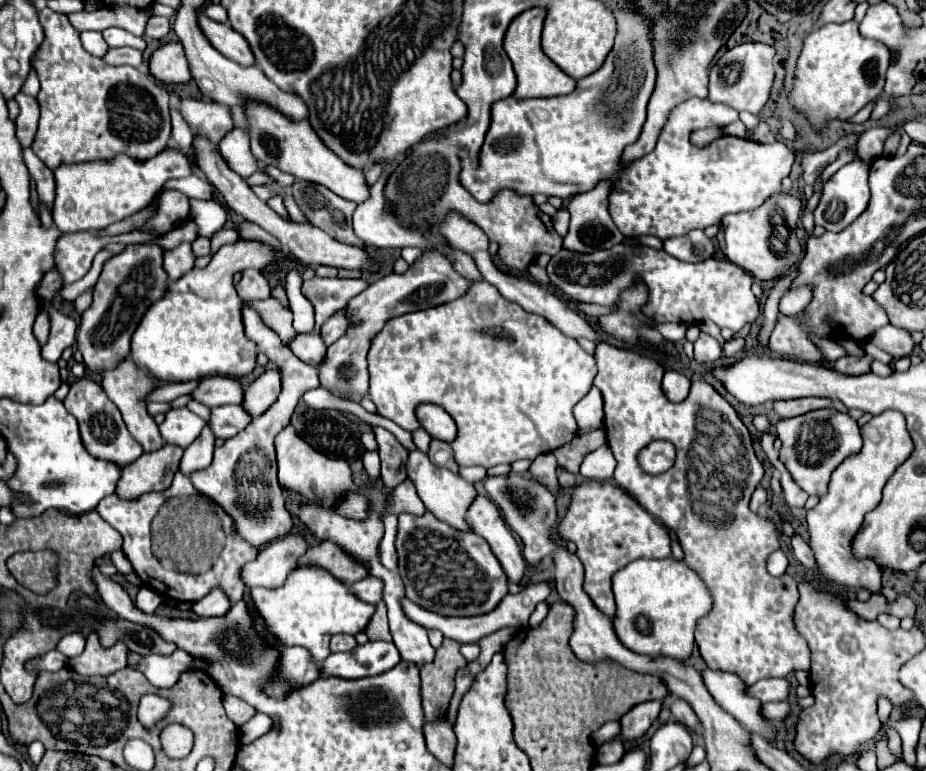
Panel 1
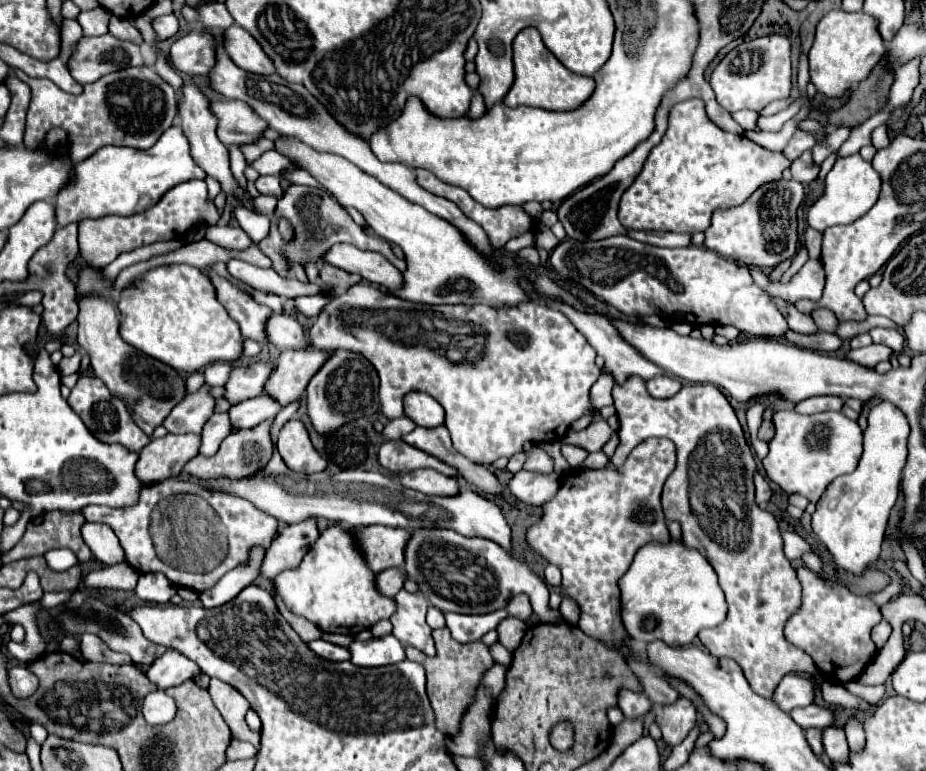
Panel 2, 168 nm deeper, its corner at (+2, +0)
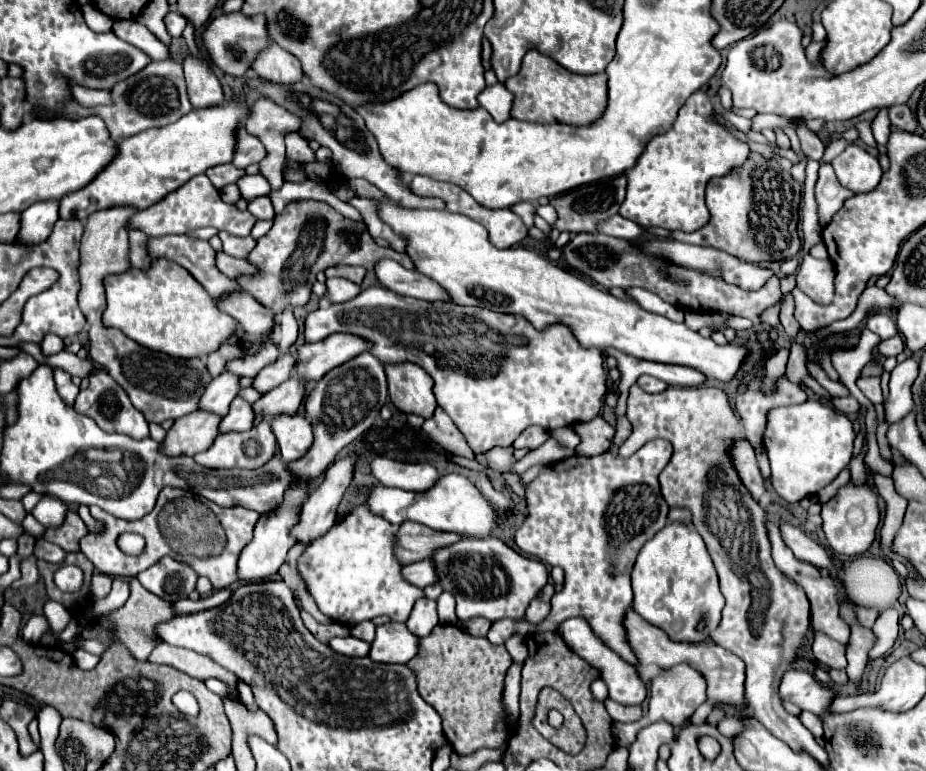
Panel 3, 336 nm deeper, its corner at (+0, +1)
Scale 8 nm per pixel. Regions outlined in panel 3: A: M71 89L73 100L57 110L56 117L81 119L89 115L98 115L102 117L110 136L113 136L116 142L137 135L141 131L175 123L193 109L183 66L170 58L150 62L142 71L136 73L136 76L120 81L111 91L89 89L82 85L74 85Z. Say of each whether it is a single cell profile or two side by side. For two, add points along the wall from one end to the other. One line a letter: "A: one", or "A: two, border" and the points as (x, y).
A: two, border (111, 91), (112, 102), (108, 105), (85, 108), (73, 100)

